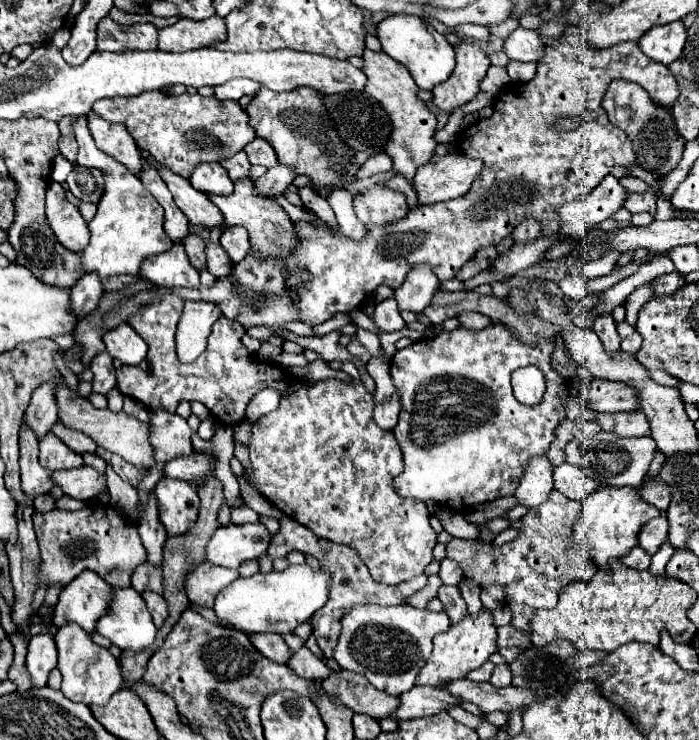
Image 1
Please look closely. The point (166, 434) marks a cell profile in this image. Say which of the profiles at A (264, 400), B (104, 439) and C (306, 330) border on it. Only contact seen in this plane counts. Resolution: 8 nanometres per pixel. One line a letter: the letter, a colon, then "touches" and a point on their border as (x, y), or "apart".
A: apart
B: touches (151, 444)
C: apart

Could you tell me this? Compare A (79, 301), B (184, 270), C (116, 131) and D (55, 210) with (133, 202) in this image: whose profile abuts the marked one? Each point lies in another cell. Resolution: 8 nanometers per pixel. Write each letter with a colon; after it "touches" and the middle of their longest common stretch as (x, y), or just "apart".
A: touches (96, 273)
B: touches (154, 255)
C: touches (106, 154)
D: touches (89, 239)

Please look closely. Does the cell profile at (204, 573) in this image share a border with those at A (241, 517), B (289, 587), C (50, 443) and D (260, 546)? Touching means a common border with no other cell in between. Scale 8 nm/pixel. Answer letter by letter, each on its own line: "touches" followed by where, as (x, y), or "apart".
A: apart
B: touches (222, 588)
C: apart
D: touches (220, 565)

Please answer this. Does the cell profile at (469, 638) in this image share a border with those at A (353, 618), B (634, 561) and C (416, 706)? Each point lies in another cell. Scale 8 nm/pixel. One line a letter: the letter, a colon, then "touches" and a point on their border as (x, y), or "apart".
A: touches (430, 652)
B: apart
C: touches (429, 685)

